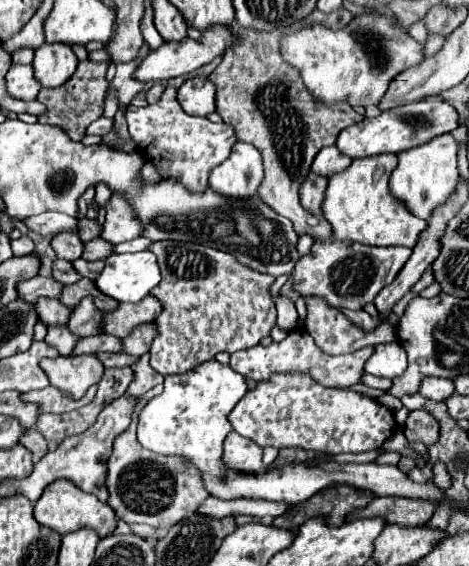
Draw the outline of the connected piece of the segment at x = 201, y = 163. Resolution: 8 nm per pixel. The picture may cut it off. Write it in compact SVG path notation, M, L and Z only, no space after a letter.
M166 87L160 101L146 107L128 105L128 131L138 143L138 153L152 161L166 179L178 179L188 191L204 191L208 187L208 173L220 165L236 143L234 129L226 123L212 123L206 117L190 117L176 101L176 89Z

